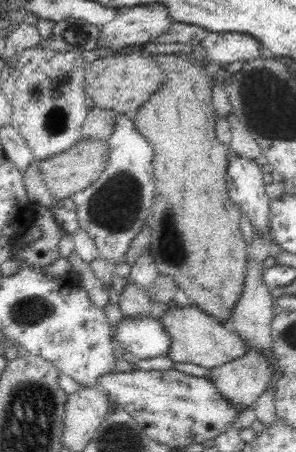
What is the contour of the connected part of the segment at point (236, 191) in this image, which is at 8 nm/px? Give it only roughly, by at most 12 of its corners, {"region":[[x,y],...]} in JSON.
{"region":[[230,155],[230,199],[271,239],[272,200],[255,160]]}

